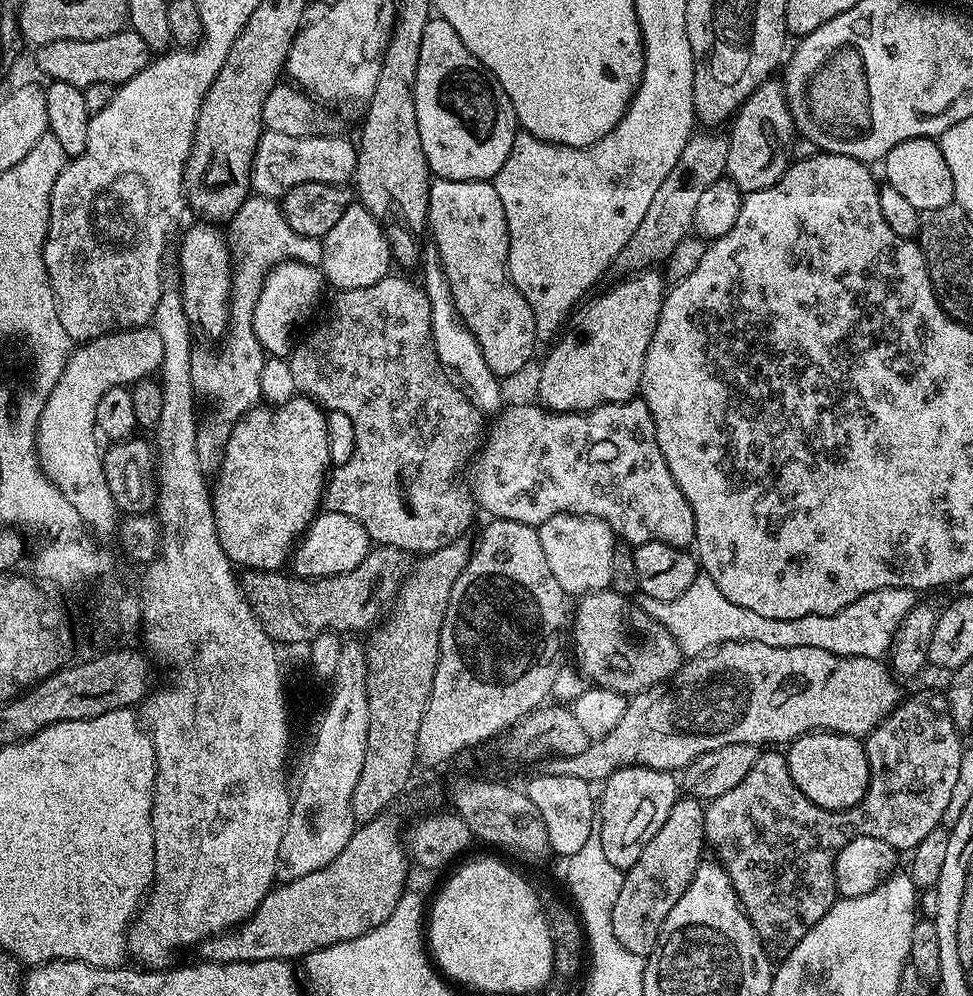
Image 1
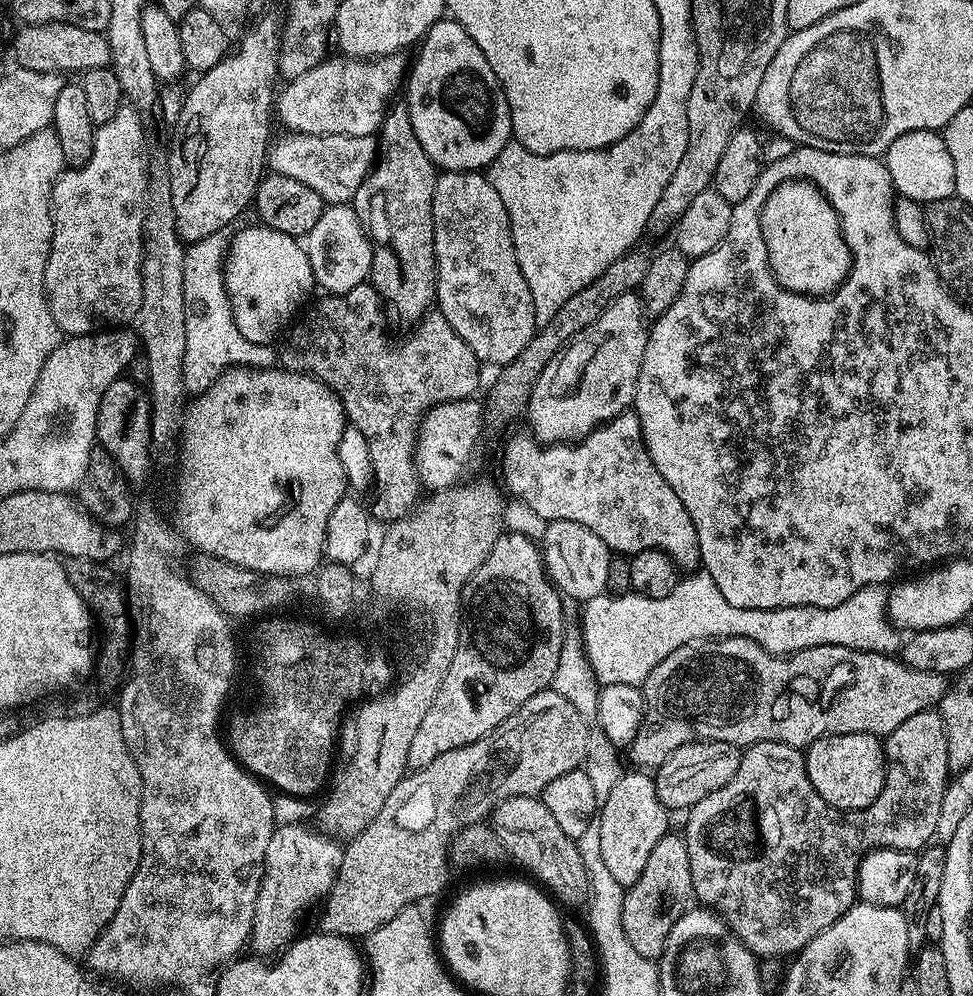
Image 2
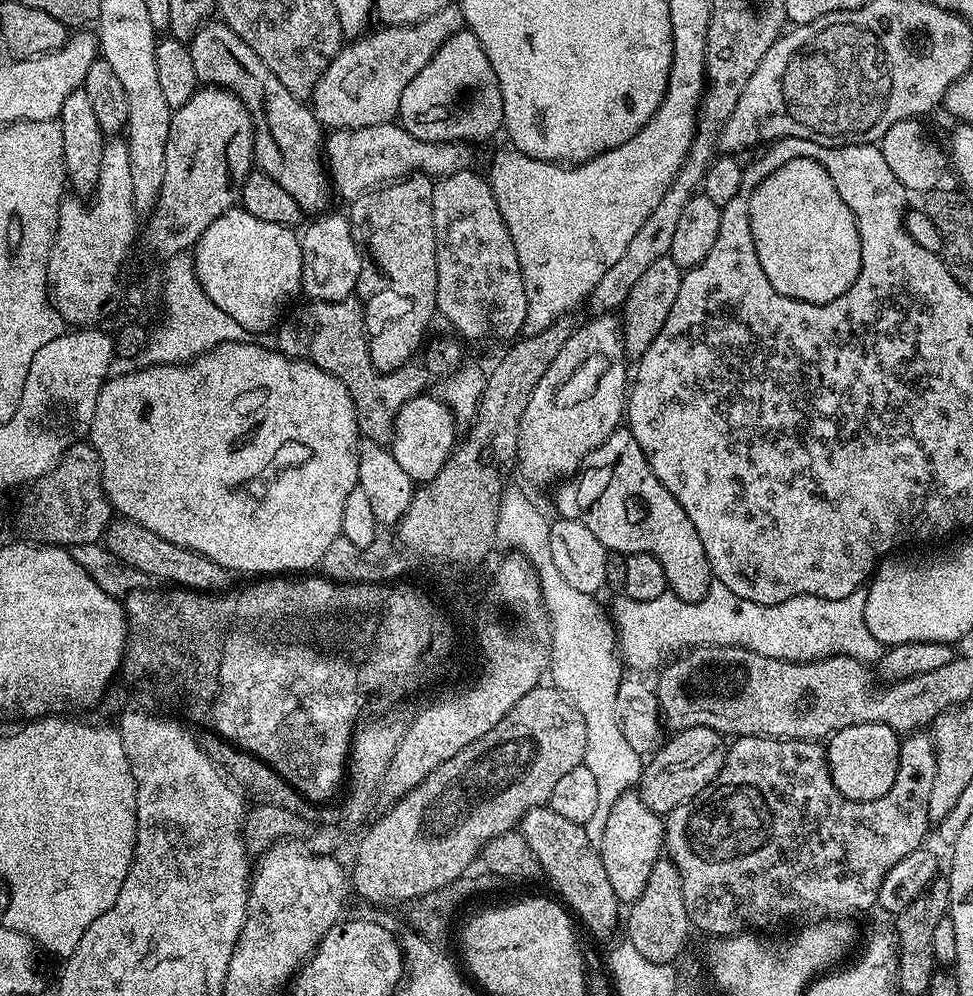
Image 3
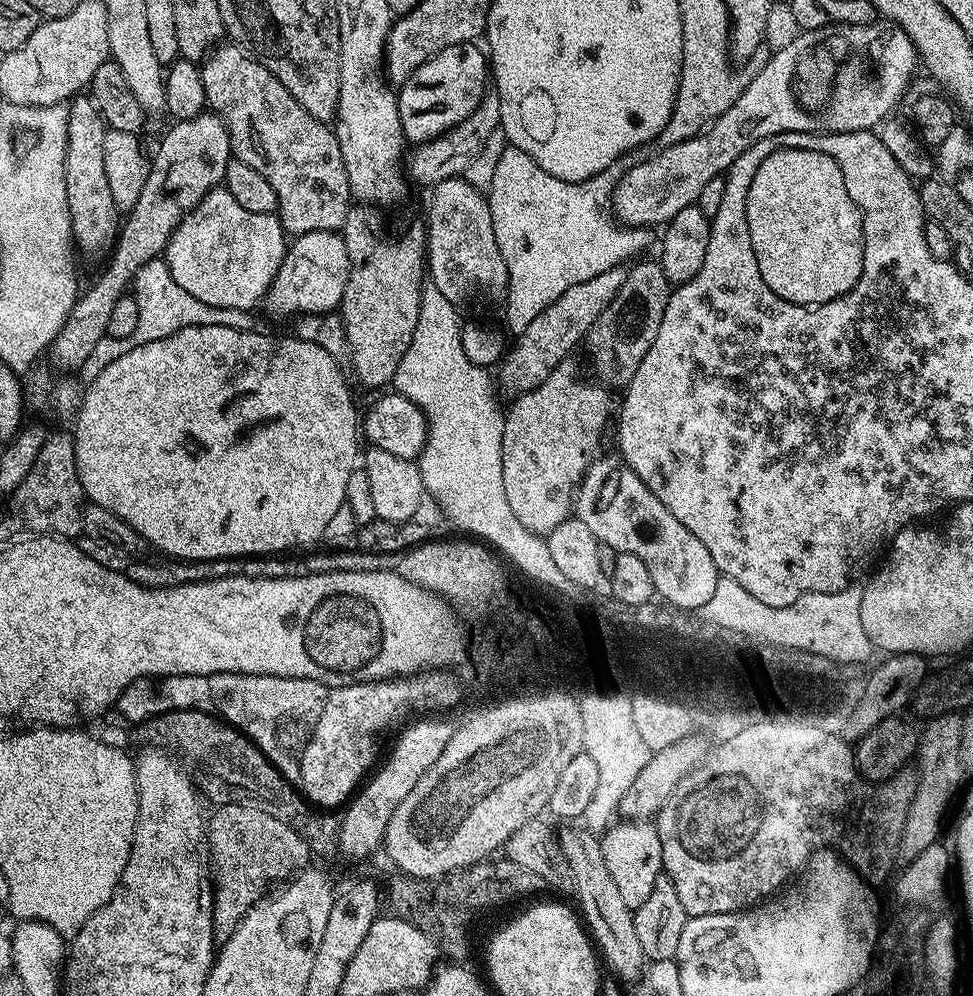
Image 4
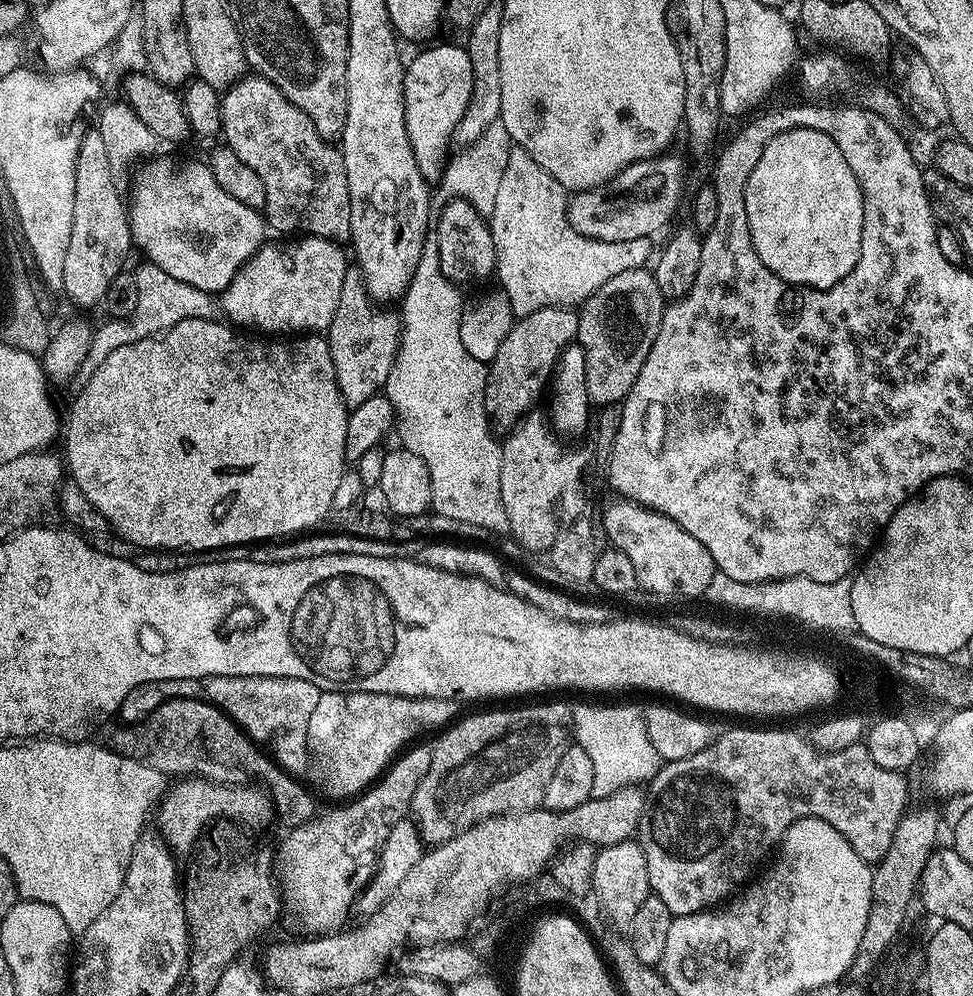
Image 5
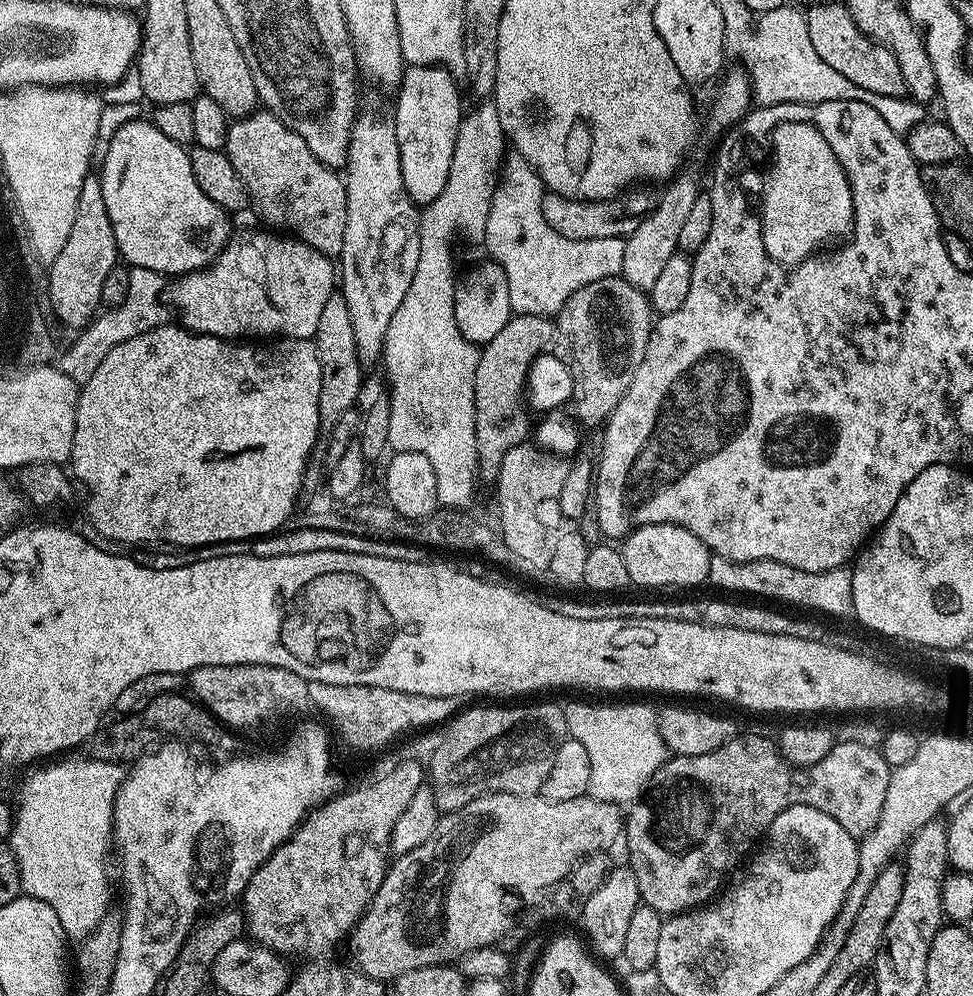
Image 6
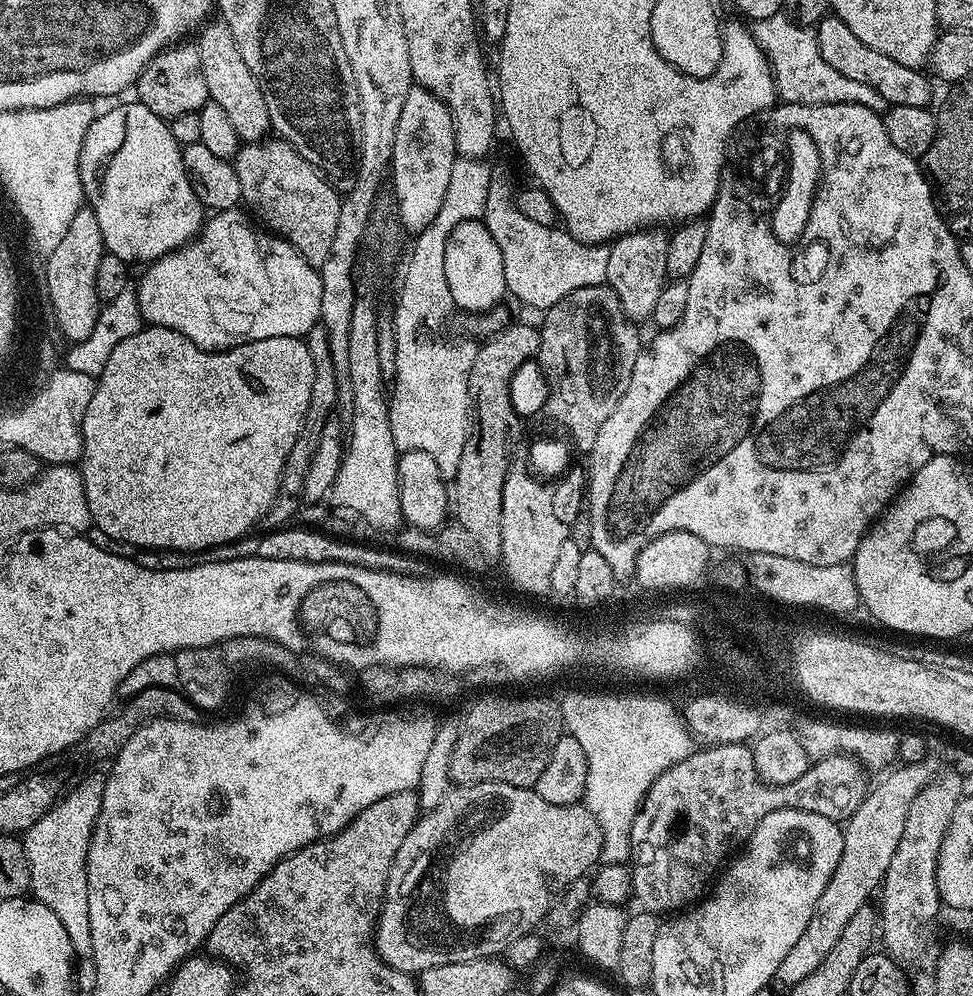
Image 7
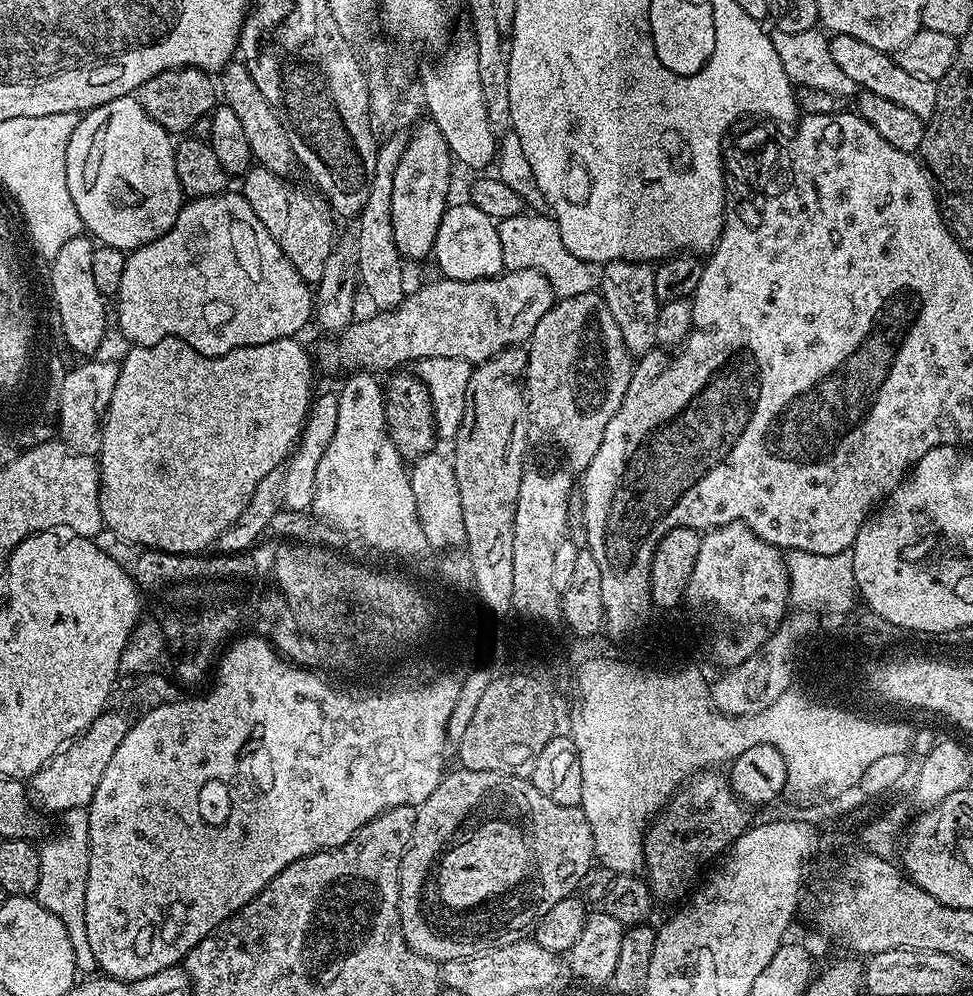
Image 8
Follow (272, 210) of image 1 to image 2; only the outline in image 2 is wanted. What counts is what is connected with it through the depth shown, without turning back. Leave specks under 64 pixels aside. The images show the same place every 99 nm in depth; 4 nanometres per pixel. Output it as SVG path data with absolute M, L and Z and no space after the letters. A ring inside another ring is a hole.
M227 231L215 232L185 247L182 266L182 290L186 302L186 354L184 355L184 386L209 388L229 368L271 368L277 363L275 347L242 338L236 325L228 291L224 285L224 262L230 236Z

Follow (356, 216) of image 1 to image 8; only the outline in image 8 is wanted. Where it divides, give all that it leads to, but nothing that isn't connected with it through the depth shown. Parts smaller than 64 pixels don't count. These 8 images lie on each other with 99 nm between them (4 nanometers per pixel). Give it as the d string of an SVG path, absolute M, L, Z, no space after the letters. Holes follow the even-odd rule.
M225 190L217 196L198 196L189 199L184 207L179 209L180 212L174 226L170 230L166 230L166 234L160 235L157 240L146 246L135 248L132 252L127 253L122 270L122 286L118 286L118 294L114 297L114 304L116 304L114 324L133 345L153 344L162 338L173 336L186 342L194 350L198 350L198 354L221 356L230 354L230 350L238 350L242 346L258 346L262 342L274 342L287 336L295 337L300 334L296 332L302 331L307 324L310 324L314 316L313 289L304 281L302 274L298 274L298 270L294 270L294 266L290 266L290 258L286 258L286 254L282 254L278 242L274 242L274 238L270 238L270 230L266 230L266 226L262 226L262 222L258 222L258 214L254 214L254 210L250 210L250 202L246 202L246 198L239 191L232 191Z

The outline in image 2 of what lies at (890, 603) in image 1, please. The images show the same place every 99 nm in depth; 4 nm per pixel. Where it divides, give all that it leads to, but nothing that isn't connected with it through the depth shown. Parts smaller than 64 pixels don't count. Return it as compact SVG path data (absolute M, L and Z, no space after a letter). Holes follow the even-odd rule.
M693 571L677 579L674 590L666 598L646 598L637 592L625 596L605 594L583 601L584 653L597 681L606 684L643 685L644 679L674 650L684 644L695 644L709 638L741 636L754 641L776 656L801 652L814 646L846 646L863 652L895 653L898 648L898 629L888 619L889 589L883 584L871 584L846 598L838 606L794 606L770 610L746 610L730 606L722 598L722 590L714 586L710 574Z

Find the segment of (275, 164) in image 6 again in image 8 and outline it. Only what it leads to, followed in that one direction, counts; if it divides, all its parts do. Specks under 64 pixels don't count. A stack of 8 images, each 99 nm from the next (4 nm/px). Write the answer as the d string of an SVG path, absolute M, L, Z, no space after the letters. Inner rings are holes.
M253 166L242 177L242 194L246 202L250 202L250 210L258 214L258 222L270 230L270 238L278 242L282 254L290 258L290 266L302 274L302 278L310 286L314 286L322 278L322 269L326 267L326 258L330 258L330 250L334 243L332 236L332 220L334 213L327 200L315 191L307 192L291 179L274 174L270 170Z

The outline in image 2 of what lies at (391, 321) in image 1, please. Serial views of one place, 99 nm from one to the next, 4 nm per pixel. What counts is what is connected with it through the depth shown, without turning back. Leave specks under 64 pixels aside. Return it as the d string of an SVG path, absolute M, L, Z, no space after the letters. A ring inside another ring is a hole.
M371 282L354 286L354 290L346 290L346 294L324 294L321 297L316 305L313 303L291 325L287 333L288 341L284 349L281 347L278 352L279 363L290 372L313 376L330 386L330 390L334 390L342 402L345 417L354 418L355 423L363 427L366 446L370 446L376 492L376 497L370 503L371 515L383 522L401 520L416 507L422 496L420 475L416 473L416 435L420 433L420 423L435 404L475 397L480 388L481 362L474 350L470 350L470 346L466 346L466 342L454 334L454 326L446 322L439 310L425 312L419 323L409 331L413 332L401 344L395 344L388 337L388 324L384 321L384 298Z

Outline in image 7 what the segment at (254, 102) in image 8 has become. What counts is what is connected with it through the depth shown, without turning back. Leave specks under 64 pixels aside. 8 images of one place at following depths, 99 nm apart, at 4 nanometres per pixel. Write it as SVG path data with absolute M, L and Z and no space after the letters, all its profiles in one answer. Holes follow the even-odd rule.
M219 18L209 19L199 29L194 43L198 50L198 58L202 58L202 78L206 78L208 99L222 106L222 111L227 114L242 142L265 139L272 132L270 110L266 110L262 86L258 78L250 74L250 66L246 66L246 61L242 59L242 53L238 51L238 42L234 42L230 26L226 26L226 22Z

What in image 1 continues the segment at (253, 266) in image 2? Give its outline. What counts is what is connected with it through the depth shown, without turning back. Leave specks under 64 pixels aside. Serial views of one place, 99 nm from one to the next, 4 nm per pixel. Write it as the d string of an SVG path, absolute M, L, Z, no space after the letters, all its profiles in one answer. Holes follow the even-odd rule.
M285 260L277 264L264 278L264 288L261 289L254 306L252 325L256 327L256 341L263 347L265 353L272 358L284 358L291 353L293 343L288 343L288 336L296 332L296 327L304 319L311 318L315 304L320 300L320 284L322 272L315 264L303 264L297 260Z

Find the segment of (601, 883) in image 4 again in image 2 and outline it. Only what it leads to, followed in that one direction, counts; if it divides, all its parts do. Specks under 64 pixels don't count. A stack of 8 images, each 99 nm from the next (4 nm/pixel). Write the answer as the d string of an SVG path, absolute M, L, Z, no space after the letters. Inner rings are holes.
M522 795L507 799L492 812L490 826L498 834L505 853L526 869L532 870L537 877L534 878L543 887L548 886L553 892L551 895L559 903L583 905L587 901L589 878L580 847L577 841L559 829L558 822L551 817L543 799Z

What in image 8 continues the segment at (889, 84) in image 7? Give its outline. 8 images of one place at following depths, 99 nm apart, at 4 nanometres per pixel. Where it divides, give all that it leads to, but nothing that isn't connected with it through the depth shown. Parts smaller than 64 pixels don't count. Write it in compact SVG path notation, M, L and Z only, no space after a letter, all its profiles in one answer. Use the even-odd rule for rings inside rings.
M835 34L829 39L830 54L835 64L855 82L857 89L882 94L882 98L890 98L890 102L898 102L898 106L906 106L906 110L918 114L927 122L934 114L937 81L917 78L907 70L902 70L889 53L874 50L874 46L862 42L859 38L850 38L850 34Z

